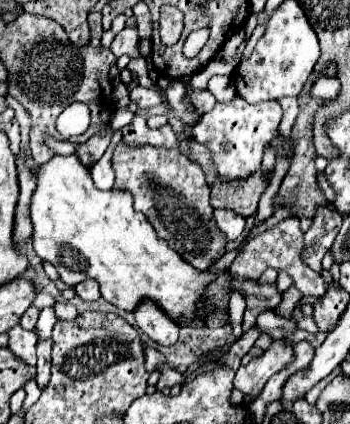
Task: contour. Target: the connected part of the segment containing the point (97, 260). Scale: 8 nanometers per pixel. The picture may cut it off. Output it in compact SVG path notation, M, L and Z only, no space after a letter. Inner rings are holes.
M75 154L53 156L47 164L41 166L41 172L37 172L35 176L37 188L31 200L31 220L35 226L33 248L43 262L51 262L57 268L65 284L75 286L85 278L93 278L99 284L101 296L125 312L135 312L141 302L151 300L155 304L161 304L161 310L177 324L181 324L183 318L189 322L211 318L215 306L209 300L207 286L215 280L215 274L195 270L173 248L169 248L165 240L157 238L147 218L141 212L133 210L133 196L129 192L99 190L91 180L89 168L85 168ZM201 302L205 310L203 316L197 314L197 306Z

